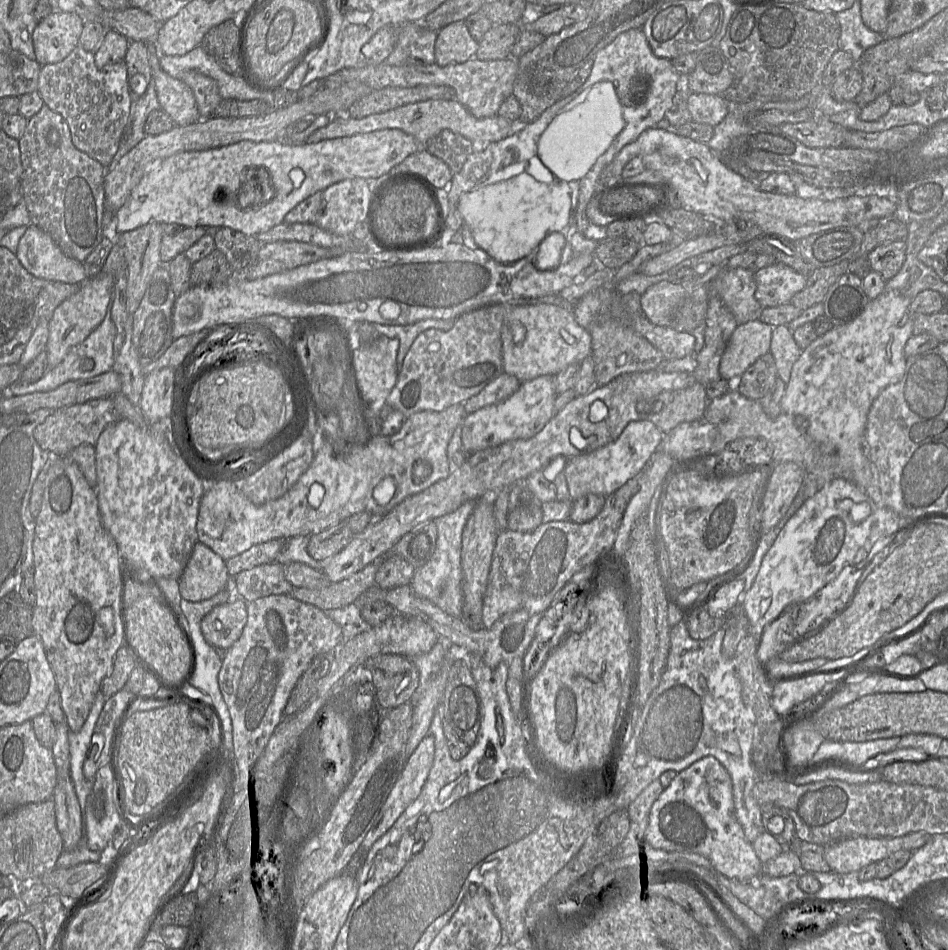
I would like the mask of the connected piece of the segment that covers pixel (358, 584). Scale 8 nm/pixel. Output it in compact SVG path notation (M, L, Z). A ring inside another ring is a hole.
M377 558L350 577L330 582L321 589L294 587L289 595L323 611L346 606L355 602L358 596L375 586L375 574L385 558Z

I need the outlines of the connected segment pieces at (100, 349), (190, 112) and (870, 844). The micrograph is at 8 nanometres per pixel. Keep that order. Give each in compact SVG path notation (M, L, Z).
M114 290L111 293L110 304L101 324L84 341L74 346L60 364L54 368L48 366L48 371L37 382L22 383L18 380L3 391L1 396L22 396L34 392L48 392L68 381L87 379L112 370L114 364L113 344L116 334L115 324L112 320L113 301Z
M156 51L150 53L149 62L160 107L170 115L176 125L199 121L200 115L191 88L161 68Z
M924 831L893 838L850 837L825 845L825 859L831 871L846 874L859 871L899 850L913 852L924 846L930 838L931 835Z

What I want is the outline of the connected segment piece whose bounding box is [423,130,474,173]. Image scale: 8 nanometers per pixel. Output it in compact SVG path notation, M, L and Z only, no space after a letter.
M451 130L441 131L423 148L445 161L453 173L460 171L468 156L474 152L471 140Z

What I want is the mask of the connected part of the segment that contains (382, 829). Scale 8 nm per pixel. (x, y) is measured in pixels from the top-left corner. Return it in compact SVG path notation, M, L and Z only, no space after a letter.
M428 733L406 760L380 811L379 822L369 830L363 840L361 848L365 851L370 850L419 796L434 761L434 749L434 738Z

